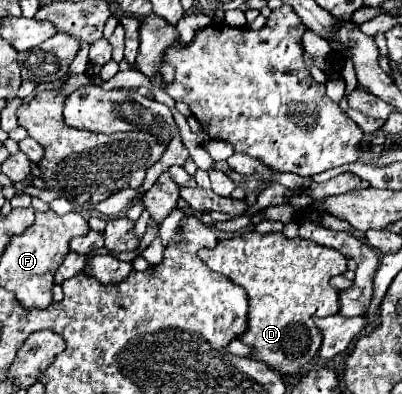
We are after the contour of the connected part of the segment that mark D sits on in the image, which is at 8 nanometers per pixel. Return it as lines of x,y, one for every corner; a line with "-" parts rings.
244,232
240,236
220,240
214,248
202,248
198,256
210,270
228,276
232,282
240,284
250,296
248,326
246,332
238,336
240,342
252,348
248,358
264,362
268,368
284,376
300,374
314,360
322,342
322,334
320,328
316,326
316,318
324,318
338,312
338,294
330,286
330,278
346,270
346,256
340,254
338,250
318,246
312,240
304,240
304,238
290,240
282,232
280,234

